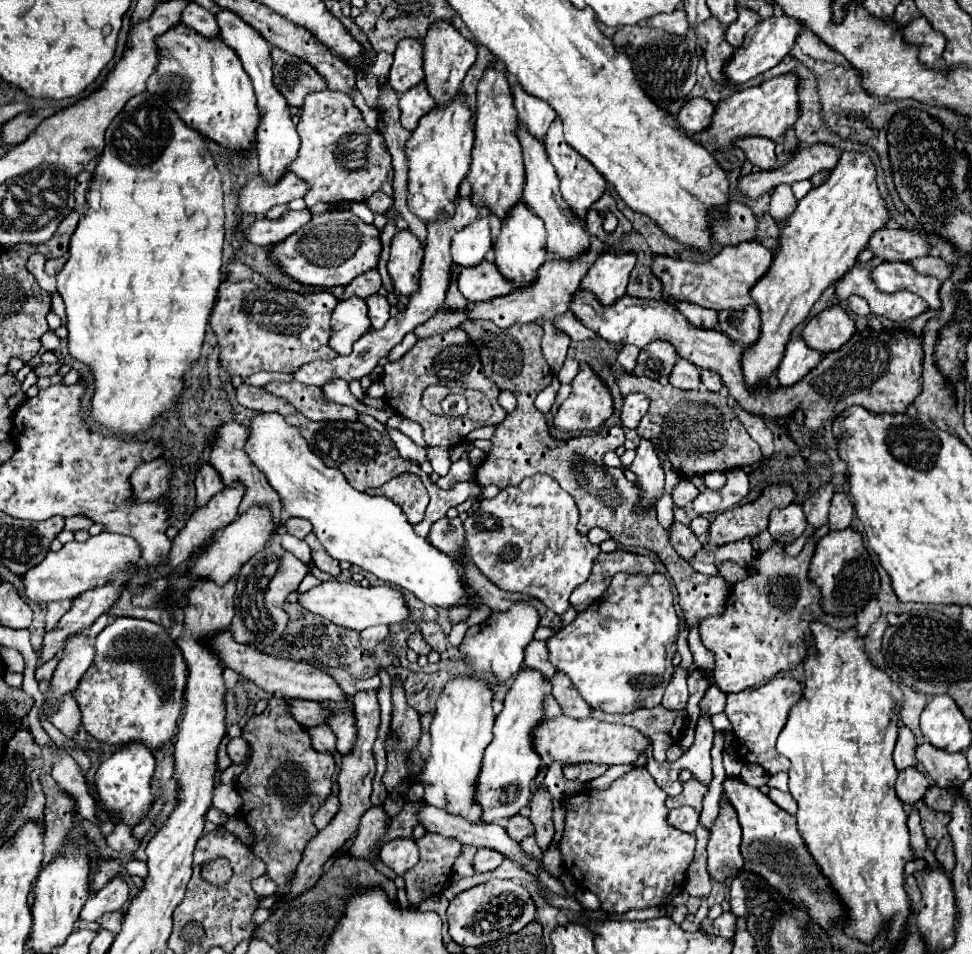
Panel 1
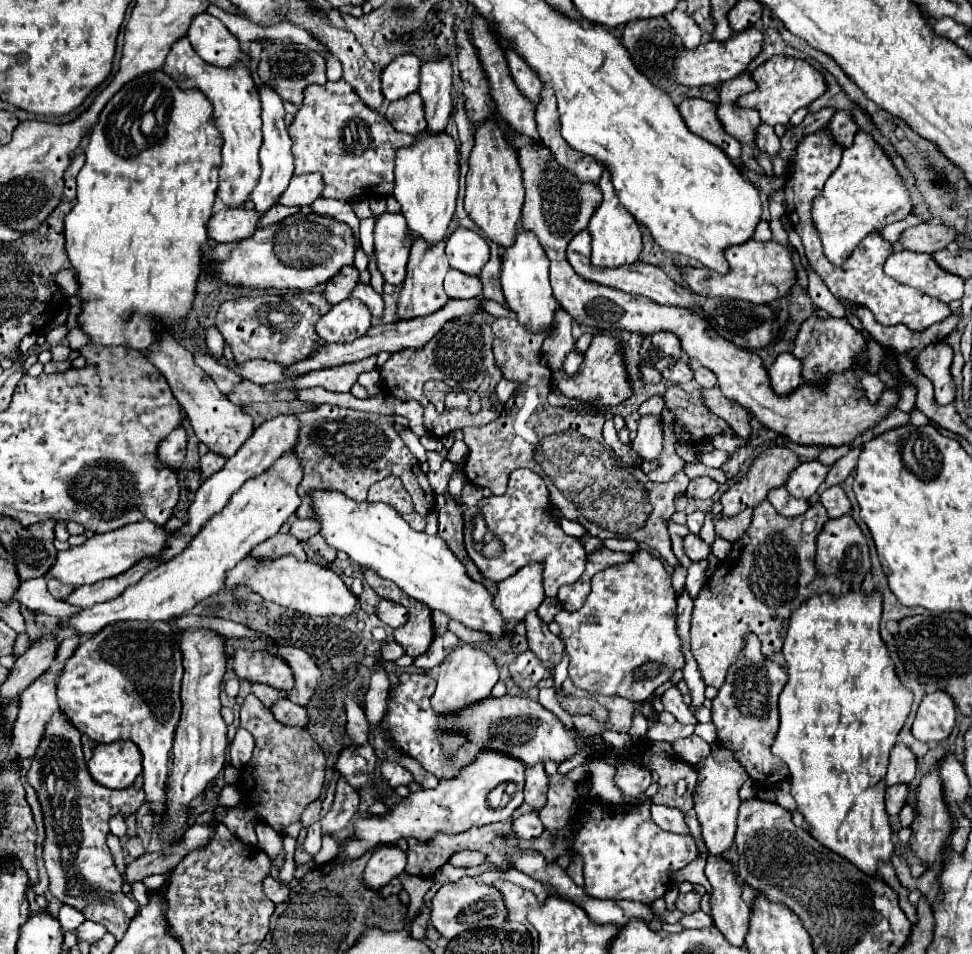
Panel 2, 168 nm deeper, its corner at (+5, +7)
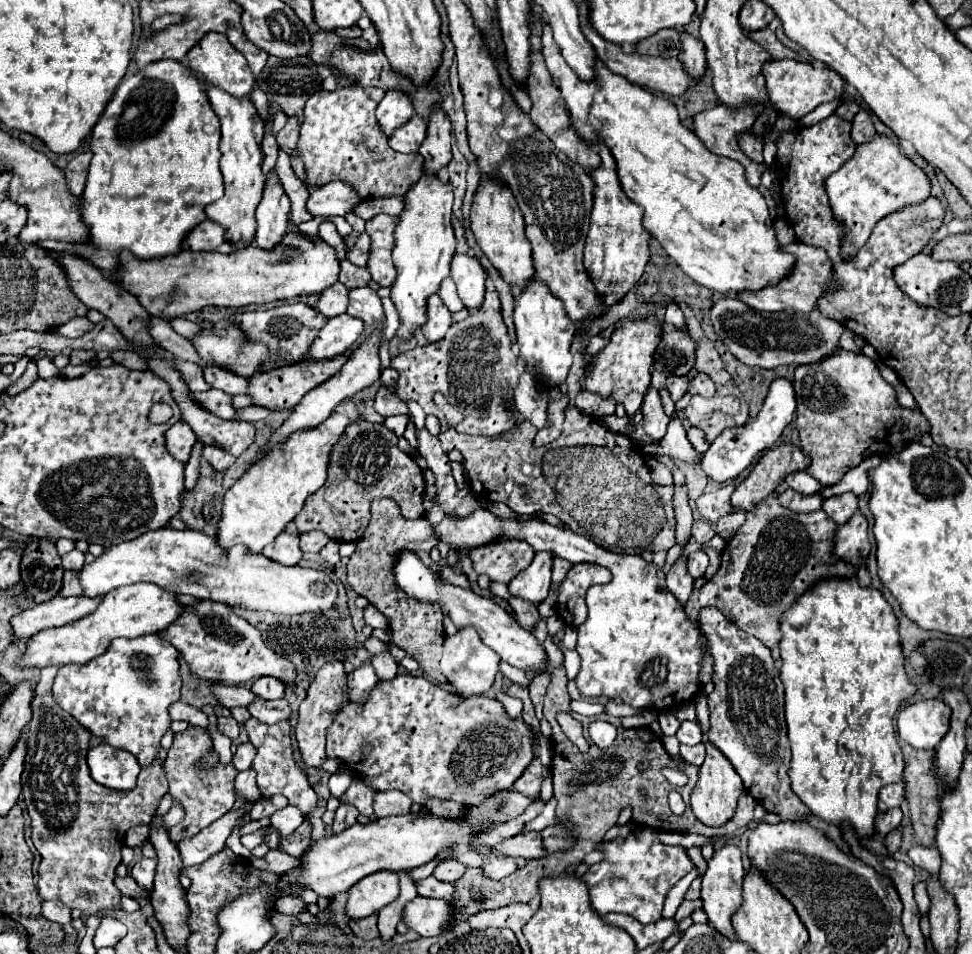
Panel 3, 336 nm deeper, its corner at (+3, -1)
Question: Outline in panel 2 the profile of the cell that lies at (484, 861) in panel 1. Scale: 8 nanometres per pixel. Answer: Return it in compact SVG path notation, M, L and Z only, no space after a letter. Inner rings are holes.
M461 851L449 859L453 867L477 867L483 861L485 861L485 855L481 851Z

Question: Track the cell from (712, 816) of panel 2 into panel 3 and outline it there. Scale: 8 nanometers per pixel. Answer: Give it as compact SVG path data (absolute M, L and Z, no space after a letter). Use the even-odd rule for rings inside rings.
M705 743L705 749L707 749L707 755L703 765L699 767L699 781L691 793L691 809L701 823L715 827L715 825L727 823L733 817L737 809L737 799L743 793L743 783L739 781L739 775L735 773L735 769L731 769L731 763L727 761L727 757L723 757L723 753L715 749L715 745Z

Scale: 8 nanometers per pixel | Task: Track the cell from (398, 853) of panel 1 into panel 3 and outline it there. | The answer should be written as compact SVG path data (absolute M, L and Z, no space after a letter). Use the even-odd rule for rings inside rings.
M379 871L363 881L355 883L349 889L349 899L345 905L345 913L349 919L365 919L371 913L377 913L381 907L389 905L399 897L399 879L395 873Z

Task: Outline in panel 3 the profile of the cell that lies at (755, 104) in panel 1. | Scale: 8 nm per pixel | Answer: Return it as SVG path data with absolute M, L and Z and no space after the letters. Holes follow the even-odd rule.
M781 59L781 61L771 61L763 65L763 75L767 79L767 91L773 101L773 109L779 113L785 113L793 119L801 119L809 111L813 111L817 105L841 99L845 81L841 79L839 73L827 69L827 67L813 67L803 61L795 59Z

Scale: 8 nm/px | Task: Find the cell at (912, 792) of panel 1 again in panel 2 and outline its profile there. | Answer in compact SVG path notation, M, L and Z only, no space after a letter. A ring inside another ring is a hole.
M909 783L887 787L887 793L885 793L885 807L887 807L887 813L889 813L889 815L897 815L897 813L901 811L901 807L905 805L909 793L911 793Z

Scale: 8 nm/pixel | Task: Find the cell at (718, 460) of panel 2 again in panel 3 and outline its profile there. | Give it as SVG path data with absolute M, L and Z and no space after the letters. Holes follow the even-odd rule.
M775 379L769 387L769 395L765 397L765 403L761 407L761 411L757 413L755 419L747 421L741 427L731 427L725 429L725 433L721 433L707 449L707 453L701 459L701 467L707 473L709 479L717 481L717 483L725 483L729 479L735 479L737 475L741 475L751 461L765 449L769 449L779 435L783 433L783 429L791 423L795 413L795 391L791 381L787 379Z

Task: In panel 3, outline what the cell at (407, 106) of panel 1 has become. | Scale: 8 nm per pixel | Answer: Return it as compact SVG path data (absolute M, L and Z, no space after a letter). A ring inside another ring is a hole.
M415 115L407 125L403 125L391 135L389 147L399 153L417 153L419 145L425 139L425 133L427 133L427 123L419 115Z

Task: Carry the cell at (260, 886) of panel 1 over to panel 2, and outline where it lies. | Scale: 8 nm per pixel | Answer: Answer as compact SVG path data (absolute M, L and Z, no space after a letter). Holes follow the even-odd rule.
M271 875L265 877L265 885L263 885L263 889L265 889L265 895L267 895L273 903L281 903L281 901L285 901L285 899L289 897L289 893L291 893L291 887L289 887L289 885L283 885L283 883L275 881Z

